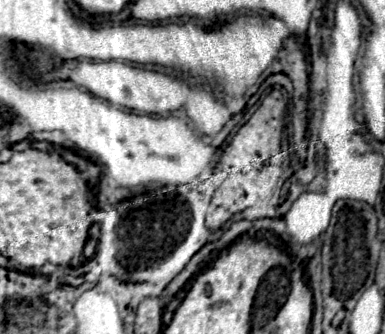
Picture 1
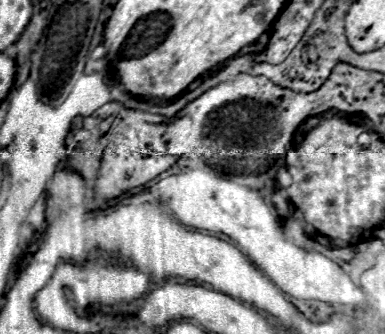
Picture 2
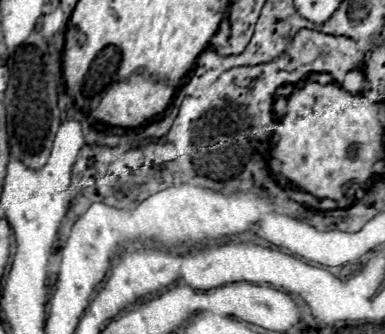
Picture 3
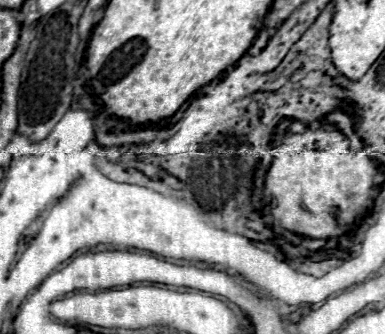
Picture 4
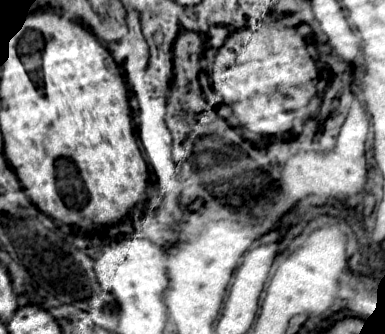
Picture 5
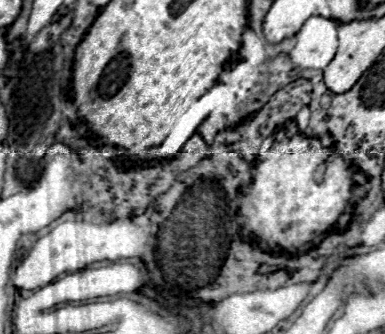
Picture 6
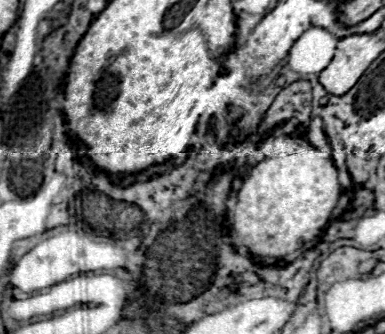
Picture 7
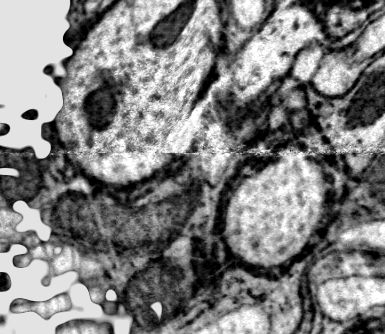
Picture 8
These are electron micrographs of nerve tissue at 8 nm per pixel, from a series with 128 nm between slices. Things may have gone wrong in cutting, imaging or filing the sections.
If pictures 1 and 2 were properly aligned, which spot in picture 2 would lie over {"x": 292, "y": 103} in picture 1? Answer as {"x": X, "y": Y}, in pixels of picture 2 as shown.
{"x": 78, "y": 196}

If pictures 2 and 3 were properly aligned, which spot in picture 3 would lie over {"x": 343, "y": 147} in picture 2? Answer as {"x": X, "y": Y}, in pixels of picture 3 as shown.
{"x": 331, "y": 106}

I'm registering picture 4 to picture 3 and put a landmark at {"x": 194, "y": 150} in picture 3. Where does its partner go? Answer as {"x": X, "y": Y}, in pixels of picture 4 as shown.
{"x": 199, "y": 151}

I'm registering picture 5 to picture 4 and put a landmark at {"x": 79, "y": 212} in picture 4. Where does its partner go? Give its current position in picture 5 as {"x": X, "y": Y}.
{"x": 175, "y": 288}

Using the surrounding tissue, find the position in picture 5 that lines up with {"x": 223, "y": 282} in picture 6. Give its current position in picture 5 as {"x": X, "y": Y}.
{"x": 308, "y": 198}

